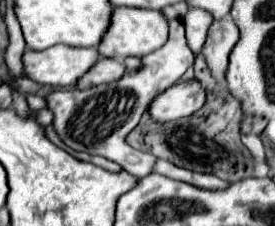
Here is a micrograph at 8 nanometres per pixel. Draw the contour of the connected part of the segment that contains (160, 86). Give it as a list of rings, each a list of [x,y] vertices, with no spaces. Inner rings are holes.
[[[171,20],[169,40],[165,42],[165,46],[141,58],[141,62],[143,66],[137,72],[129,72],[113,84],[101,84],[89,90],[57,90],[47,96],[49,110],[55,114],[53,128],[69,148],[105,156],[137,178],[151,174],[157,158],[153,154],[145,154],[131,148],[125,142],[125,136],[131,132],[133,126],[139,124],[143,112],[149,108],[153,98],[173,86],[187,72],[187,68],[193,66],[193,52],[187,44],[183,22]]]

